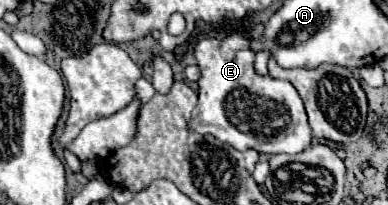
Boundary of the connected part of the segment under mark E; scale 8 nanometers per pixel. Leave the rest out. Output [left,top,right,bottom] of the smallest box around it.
[189,33,313,155]

